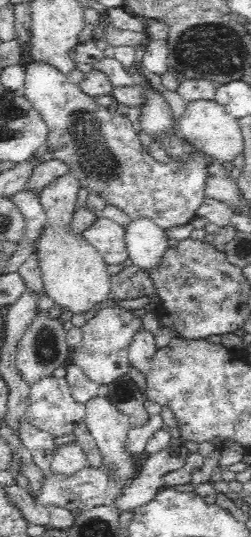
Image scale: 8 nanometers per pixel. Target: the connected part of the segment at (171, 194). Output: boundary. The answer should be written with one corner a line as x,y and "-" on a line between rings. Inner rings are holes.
27,60
24,64
26,77
22,93
47,124
47,151
53,154
53,160
61,162
69,169
69,174
77,178
83,188
87,188
89,193
97,194
105,204
121,208
132,221
147,218
162,231
171,227
183,227
193,220
206,197
205,185
210,163
207,155
190,145
186,147
188,149
182,158
173,158
169,162
161,163
143,147
129,118
121,114
111,114
105,106
99,106
94,97
85,94
80,85
71,83
59,69
33,60

